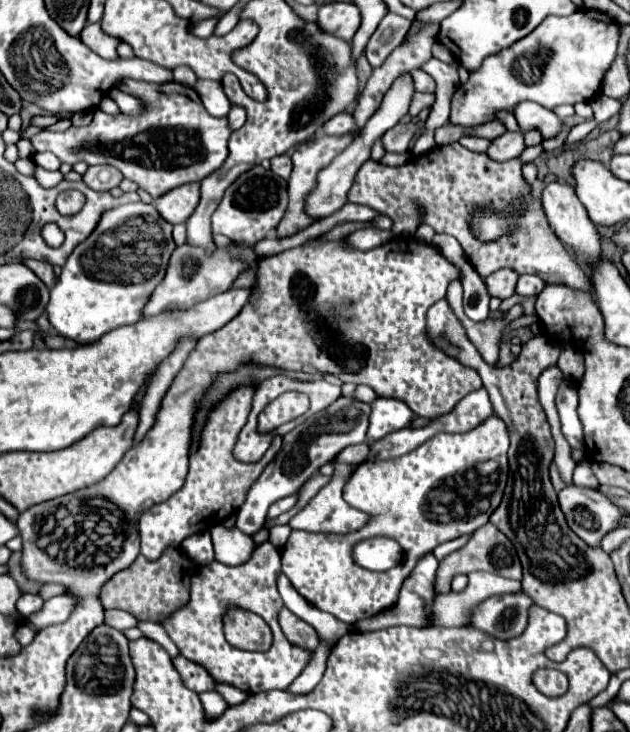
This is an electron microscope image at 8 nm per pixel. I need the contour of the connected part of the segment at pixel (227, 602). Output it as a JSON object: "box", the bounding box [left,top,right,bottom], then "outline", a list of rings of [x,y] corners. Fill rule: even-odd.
{"box":[163,541,311,695],"outline":[[[269,541],[257,545],[251,559],[239,567],[227,567],[217,561],[203,565],[191,577],[189,603],[163,621],[165,631],[175,641],[181,655],[205,667],[217,683],[233,685],[251,695],[273,689],[287,689],[299,677],[299,673],[311,659],[311,653],[305,649],[291,647],[291,643],[287,643],[277,623],[277,613],[283,609],[283,601],[275,585],[279,571],[281,571],[281,557],[279,551]],[[231,607],[257,613],[259,617],[265,619],[265,623],[273,631],[273,645],[269,651],[251,653],[251,651],[235,649],[233,645],[227,643],[223,635],[223,615]]]}

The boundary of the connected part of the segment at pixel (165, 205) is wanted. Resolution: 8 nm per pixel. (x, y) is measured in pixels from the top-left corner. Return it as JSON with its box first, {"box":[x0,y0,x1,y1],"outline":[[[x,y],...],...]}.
{"box":[155,183,199,223],"outline":[[[185,183],[155,199],[155,207],[169,223],[185,223],[199,203],[199,183]]]}

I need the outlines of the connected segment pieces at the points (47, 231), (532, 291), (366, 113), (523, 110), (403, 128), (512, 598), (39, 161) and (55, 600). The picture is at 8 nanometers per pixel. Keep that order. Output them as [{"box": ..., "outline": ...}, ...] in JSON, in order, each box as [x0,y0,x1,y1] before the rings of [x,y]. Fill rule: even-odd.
[{"box":[43,227,63,247],"outline":[[[45,227],[43,229],[43,237],[45,237],[45,241],[51,245],[51,247],[59,247],[61,243],[63,243],[63,231],[59,229],[59,227]]]},{"box":[517,275,545,295],"outline":[[[521,275],[517,281],[517,293],[519,295],[539,295],[541,289],[545,289],[545,281],[539,275]]]},{"box":[353,21,439,127],"outline":[[[415,21],[413,27],[409,29],[409,35],[407,35],[407,41],[403,45],[399,45],[387,59],[381,67],[377,67],[371,75],[371,79],[367,81],[367,87],[365,91],[359,95],[359,101],[355,105],[355,111],[353,111],[353,117],[357,119],[357,125],[363,127],[367,123],[367,119],[377,111],[377,107],[381,105],[381,99],[385,95],[385,91],[391,87],[391,83],[401,75],[401,73],[409,73],[413,69],[419,69],[421,63],[429,61],[431,59],[431,45],[435,43],[437,39],[437,31],[439,31],[439,25],[429,25],[429,23],[419,23]]]},{"box":[515,101,563,139],"outline":[[[529,101],[519,103],[515,111],[515,119],[521,131],[537,129],[543,135],[543,139],[553,139],[559,131],[563,131],[563,121],[553,111],[545,111],[545,107],[537,103],[529,103]]]},{"box":[383,123,419,153],"outline":[[[397,123],[395,127],[391,127],[383,135],[385,151],[391,151],[391,153],[407,153],[409,143],[417,135],[417,131],[419,131],[419,127],[415,123]]]},{"box":[471,591,535,639],"outline":[[[525,591],[493,595],[473,611],[471,625],[497,639],[511,639],[525,631],[533,605],[535,601]]]},{"box":[33,152,61,171],"outline":[[[50,152],[35,153],[33,161],[35,161],[35,165],[39,165],[39,167],[43,167],[47,171],[57,171],[61,167],[61,161]]]},{"box":[27,593,77,631],"outline":[[[69,593],[65,595],[59,595],[59,597],[51,597],[45,601],[45,605],[41,607],[41,611],[33,613],[31,617],[27,617],[27,625],[33,629],[33,631],[41,631],[49,625],[55,625],[55,623],[63,623],[67,621],[67,617],[73,613],[73,607],[77,605],[77,599]]]}]

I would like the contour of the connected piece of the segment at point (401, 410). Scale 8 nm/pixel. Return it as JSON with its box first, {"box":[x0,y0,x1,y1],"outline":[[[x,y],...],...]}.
{"box":[367,397,417,445],"outline":[[[379,397],[371,403],[371,425],[367,431],[367,445],[373,445],[377,439],[385,435],[409,427],[417,415],[401,401],[401,399],[387,399]]]}

